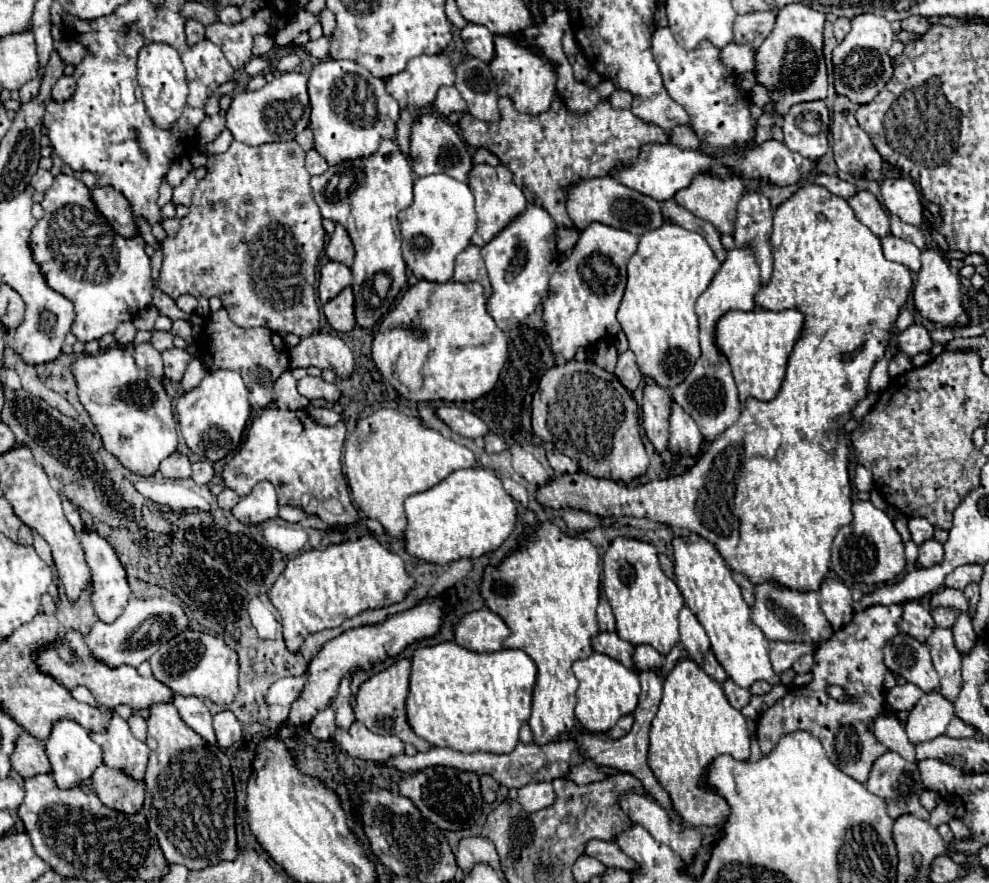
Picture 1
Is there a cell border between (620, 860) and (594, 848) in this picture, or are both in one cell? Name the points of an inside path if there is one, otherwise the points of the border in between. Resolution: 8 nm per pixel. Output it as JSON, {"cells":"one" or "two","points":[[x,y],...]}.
{"cells":"one","points":[[608,850]]}

